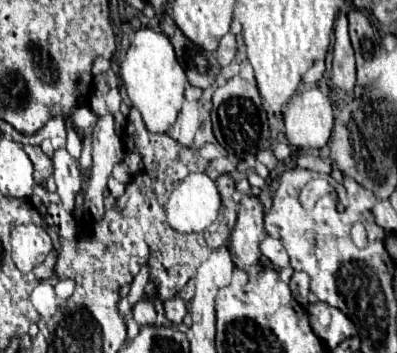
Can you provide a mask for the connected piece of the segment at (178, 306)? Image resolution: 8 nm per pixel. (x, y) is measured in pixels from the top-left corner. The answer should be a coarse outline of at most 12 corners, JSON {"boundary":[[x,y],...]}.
{"boundary":[[180,297],[164,301],[164,315],[172,323],[182,323],[186,303]]}

